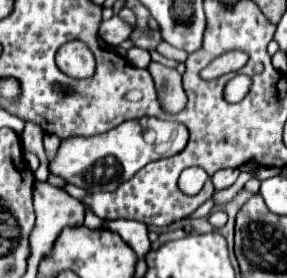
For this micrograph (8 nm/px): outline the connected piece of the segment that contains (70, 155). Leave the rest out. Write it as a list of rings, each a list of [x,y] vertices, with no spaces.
[[[158,117],[130,119],[94,137],[62,139],[56,157],[48,165],[48,171],[86,191],[114,191],[114,187],[128,181],[144,165],[180,153],[186,143],[188,131],[182,123],[164,121]]]

